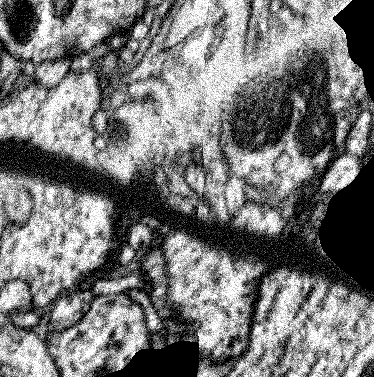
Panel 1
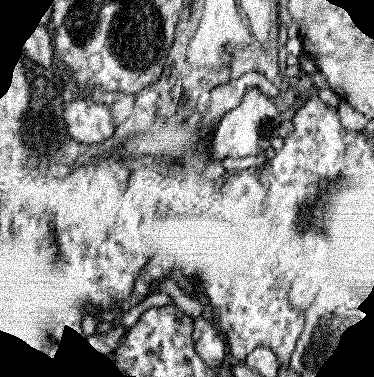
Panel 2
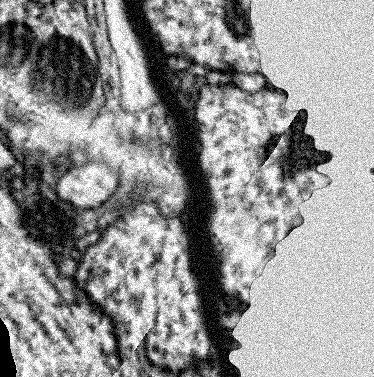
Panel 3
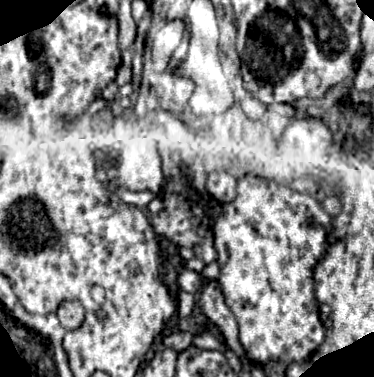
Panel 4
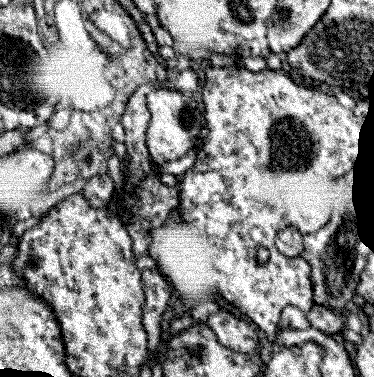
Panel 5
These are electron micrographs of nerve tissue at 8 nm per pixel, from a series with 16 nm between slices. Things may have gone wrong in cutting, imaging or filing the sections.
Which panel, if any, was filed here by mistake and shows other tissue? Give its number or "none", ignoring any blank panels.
none

